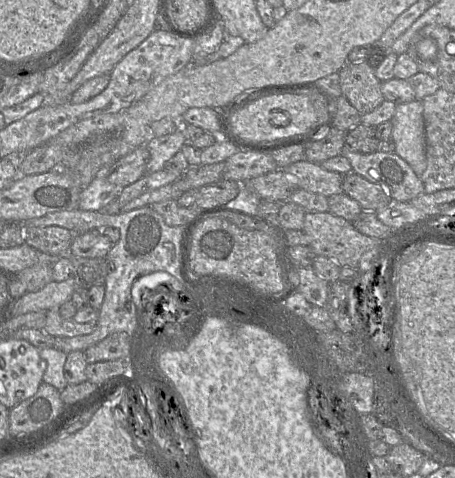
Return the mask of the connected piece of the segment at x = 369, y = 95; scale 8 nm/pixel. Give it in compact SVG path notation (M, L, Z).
M366 61L347 62L338 73L342 95L360 114L371 112L385 100L381 92L382 82L377 78L375 69Z

